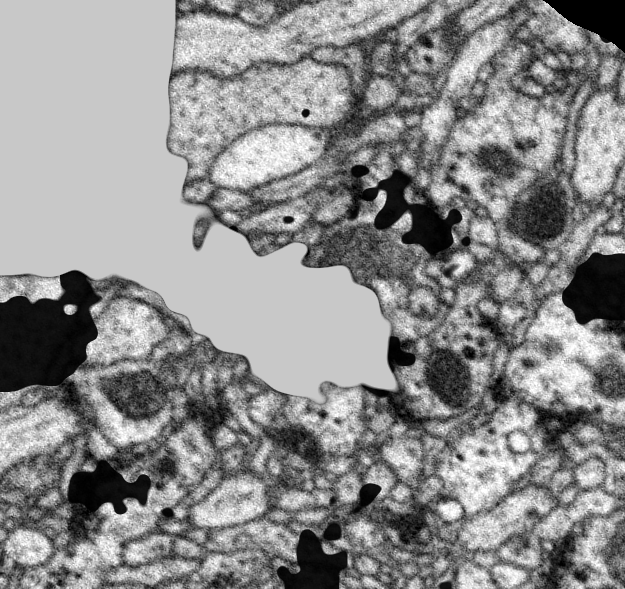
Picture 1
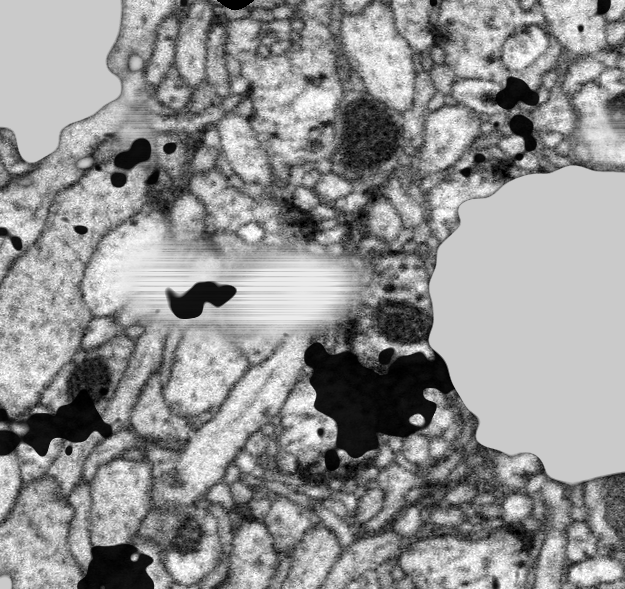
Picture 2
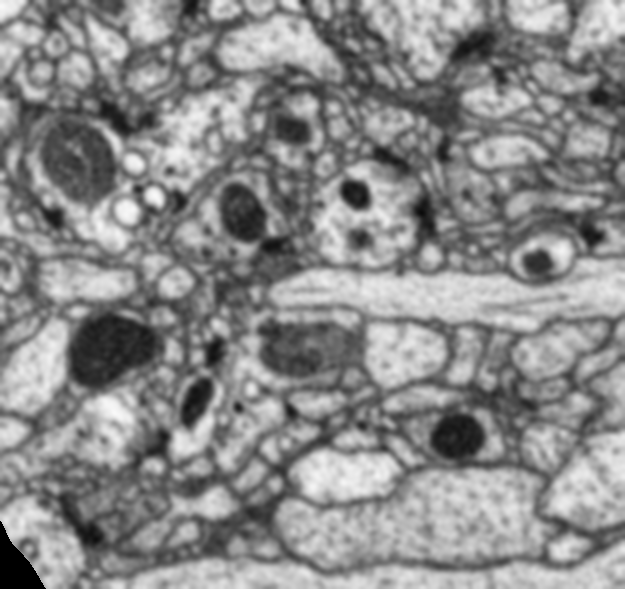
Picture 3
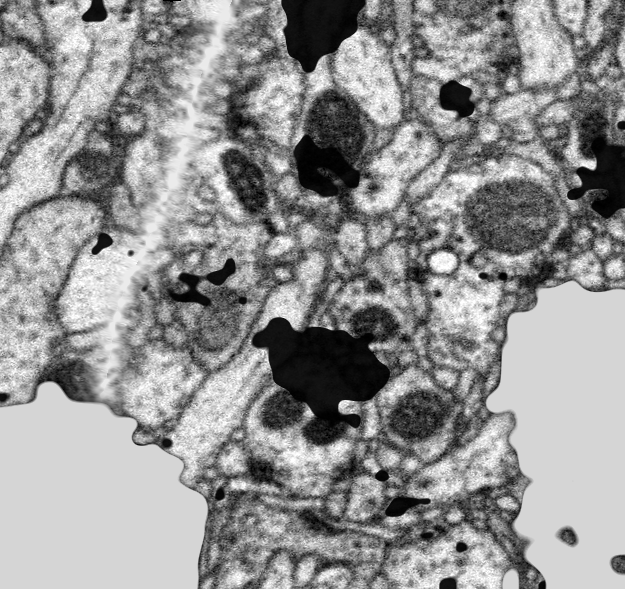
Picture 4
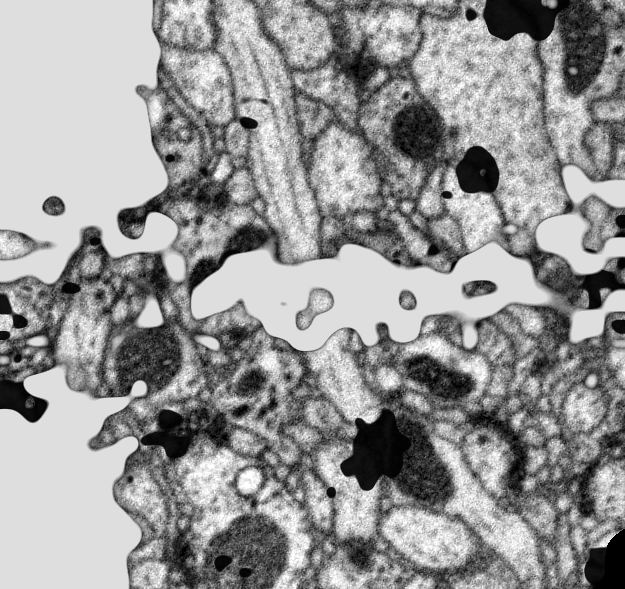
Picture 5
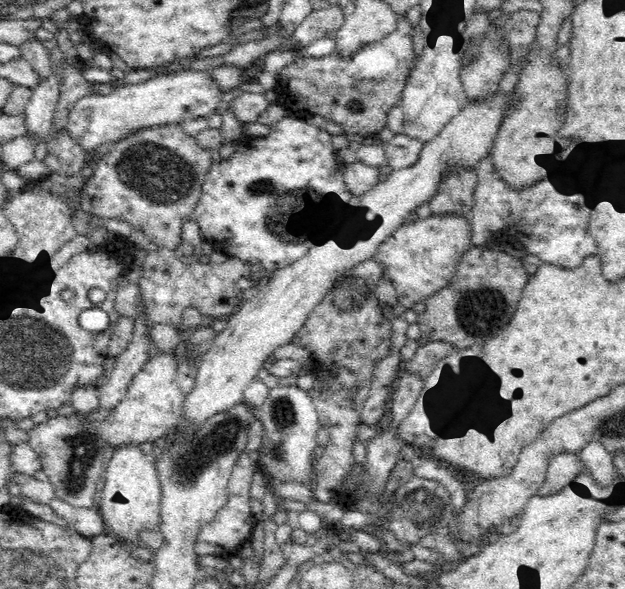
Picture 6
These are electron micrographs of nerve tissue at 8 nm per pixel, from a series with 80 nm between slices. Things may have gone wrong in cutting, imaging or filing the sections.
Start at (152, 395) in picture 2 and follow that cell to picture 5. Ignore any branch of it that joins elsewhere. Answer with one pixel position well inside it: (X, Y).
(312, 116)

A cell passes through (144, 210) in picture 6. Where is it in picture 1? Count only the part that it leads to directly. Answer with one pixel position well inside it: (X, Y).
(403, 456)

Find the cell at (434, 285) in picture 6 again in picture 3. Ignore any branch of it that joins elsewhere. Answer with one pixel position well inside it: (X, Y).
(396, 353)

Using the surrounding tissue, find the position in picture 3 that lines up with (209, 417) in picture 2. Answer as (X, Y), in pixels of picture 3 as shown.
(428, 320)

